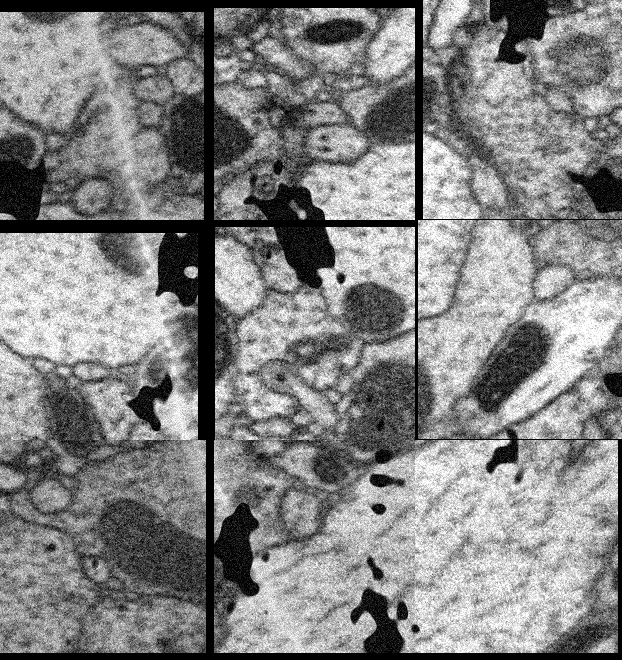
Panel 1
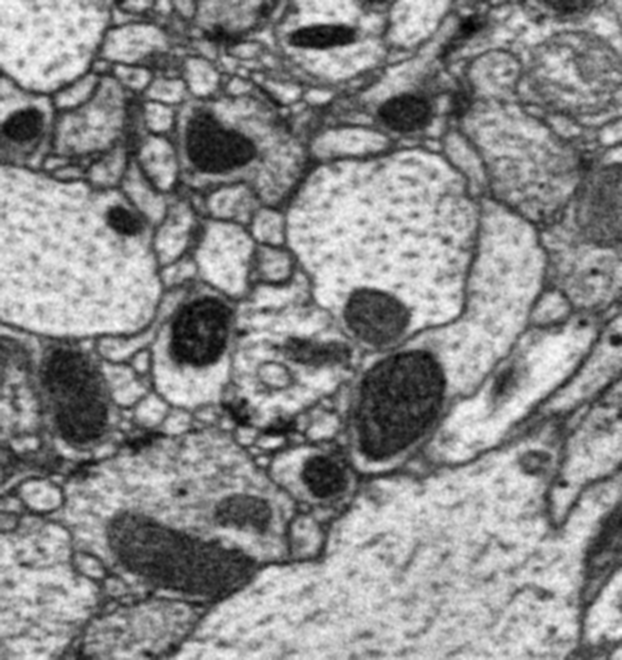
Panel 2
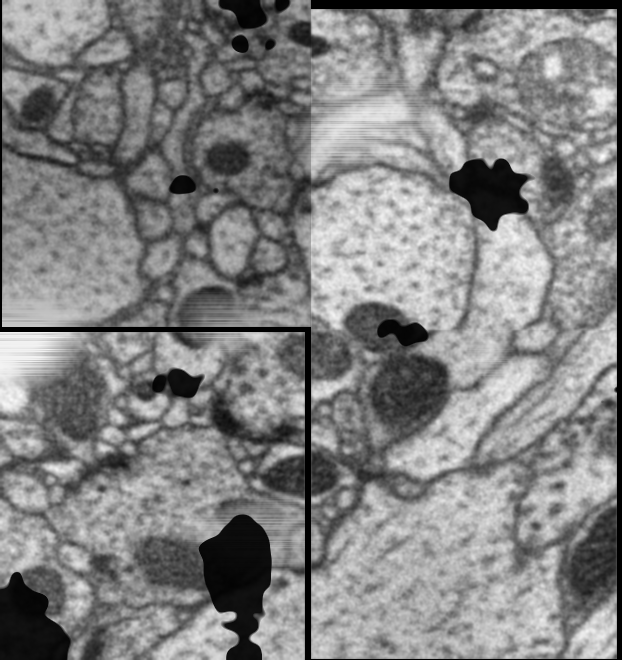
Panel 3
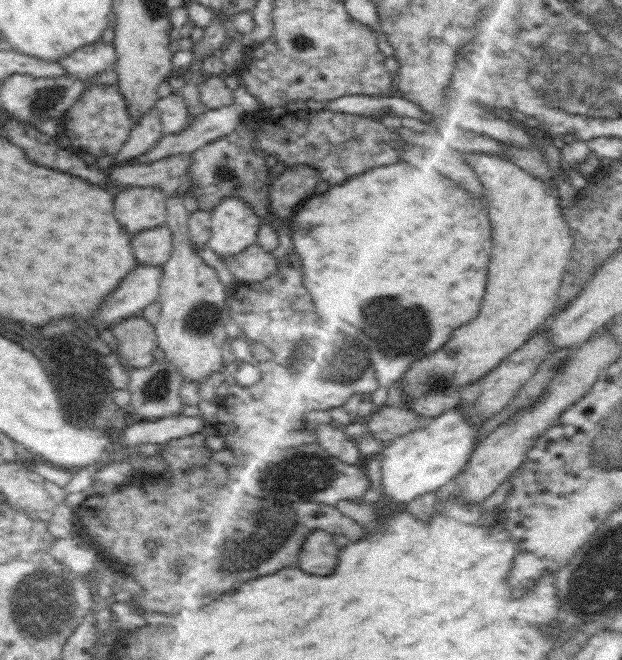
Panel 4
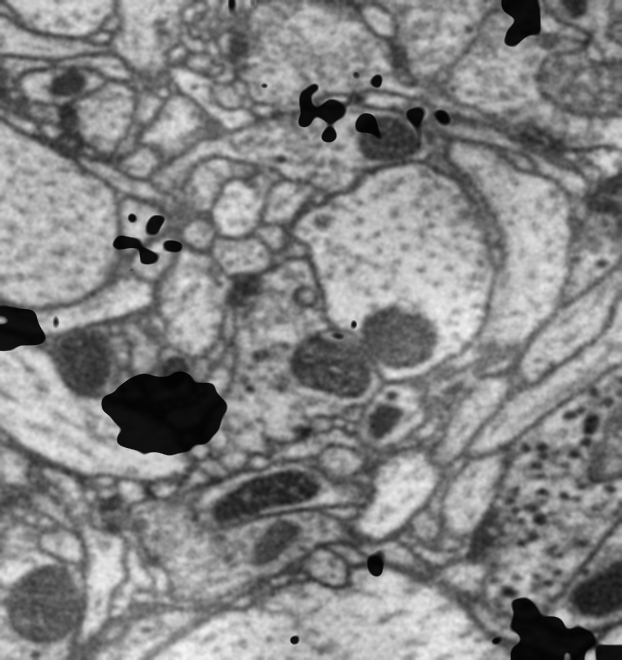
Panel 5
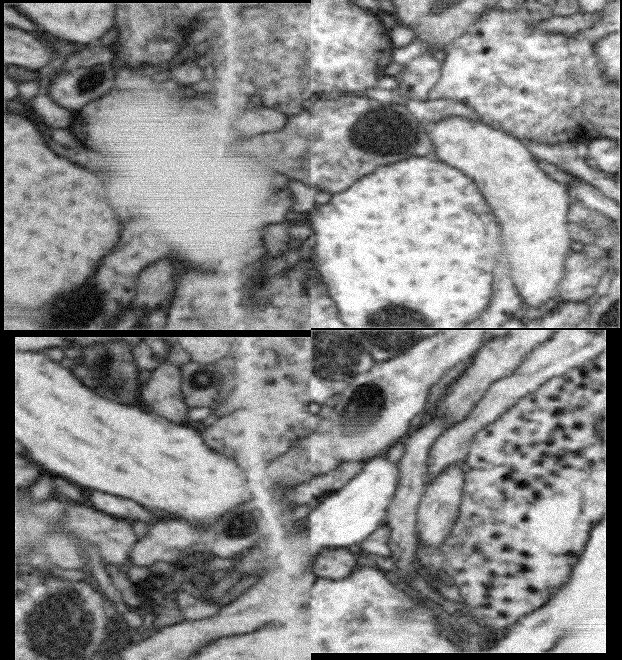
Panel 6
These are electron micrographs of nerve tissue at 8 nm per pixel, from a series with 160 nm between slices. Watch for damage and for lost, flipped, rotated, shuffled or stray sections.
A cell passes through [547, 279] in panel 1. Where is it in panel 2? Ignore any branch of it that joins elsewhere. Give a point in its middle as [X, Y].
[552, 307]

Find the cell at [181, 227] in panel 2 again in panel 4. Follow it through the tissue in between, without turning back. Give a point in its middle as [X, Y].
[140, 289]

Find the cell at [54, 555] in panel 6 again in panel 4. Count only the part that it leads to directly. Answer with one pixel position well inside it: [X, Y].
[80, 556]

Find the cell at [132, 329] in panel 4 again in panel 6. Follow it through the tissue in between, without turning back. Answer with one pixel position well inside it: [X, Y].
[162, 393]

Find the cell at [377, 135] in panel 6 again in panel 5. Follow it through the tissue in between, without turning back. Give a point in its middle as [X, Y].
[332, 148]

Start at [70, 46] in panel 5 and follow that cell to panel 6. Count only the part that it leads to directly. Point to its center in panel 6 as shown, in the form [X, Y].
[21, 49]

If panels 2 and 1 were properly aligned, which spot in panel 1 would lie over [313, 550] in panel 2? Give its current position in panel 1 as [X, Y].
[317, 536]

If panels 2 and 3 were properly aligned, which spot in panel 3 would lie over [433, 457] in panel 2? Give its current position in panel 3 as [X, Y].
[427, 455]

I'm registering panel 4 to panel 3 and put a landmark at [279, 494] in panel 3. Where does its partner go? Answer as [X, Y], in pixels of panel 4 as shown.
[289, 487]

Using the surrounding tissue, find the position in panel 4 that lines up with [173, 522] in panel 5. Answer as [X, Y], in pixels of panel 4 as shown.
[170, 527]

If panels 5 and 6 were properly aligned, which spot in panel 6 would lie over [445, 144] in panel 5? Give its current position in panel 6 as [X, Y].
[442, 134]

